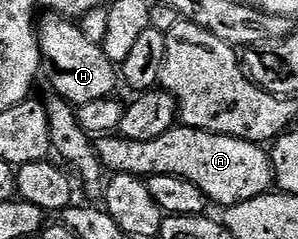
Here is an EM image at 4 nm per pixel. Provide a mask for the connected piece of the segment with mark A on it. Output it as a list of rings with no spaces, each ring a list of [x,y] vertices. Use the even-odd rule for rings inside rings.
[[[176,127],[165,131],[165,135],[157,135],[157,139],[148,141],[130,141],[118,135],[103,135],[95,141],[95,149],[99,153],[99,161],[108,174],[124,173],[144,179],[157,175],[180,177],[200,189],[207,196],[208,202],[215,204],[216,201],[220,207],[257,199],[261,195],[272,192],[277,181],[275,166],[271,164],[271,154],[262,144],[216,133],[206,133],[200,129]]]

